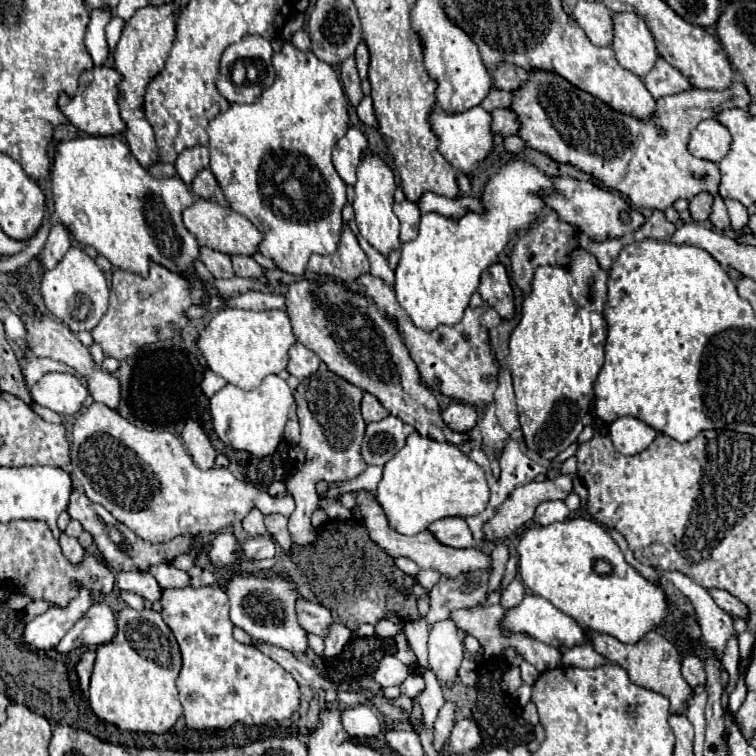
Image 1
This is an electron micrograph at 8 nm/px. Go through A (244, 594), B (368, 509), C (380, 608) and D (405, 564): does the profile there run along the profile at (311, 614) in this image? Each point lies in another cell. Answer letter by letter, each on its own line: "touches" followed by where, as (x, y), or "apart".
A: touches (298, 617)
B: apart
C: touches (329, 609)
D: apart

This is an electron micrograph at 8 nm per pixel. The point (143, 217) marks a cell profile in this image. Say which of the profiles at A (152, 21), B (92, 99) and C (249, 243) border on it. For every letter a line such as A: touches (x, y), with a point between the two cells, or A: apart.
A: touches (133, 154)
B: touches (101, 135)
C: touches (185, 226)

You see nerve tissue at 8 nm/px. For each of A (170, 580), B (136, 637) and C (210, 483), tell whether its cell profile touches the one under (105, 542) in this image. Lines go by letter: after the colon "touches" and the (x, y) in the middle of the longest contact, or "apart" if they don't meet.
A: touches (158, 564)
B: apart
C: touches (126, 525)

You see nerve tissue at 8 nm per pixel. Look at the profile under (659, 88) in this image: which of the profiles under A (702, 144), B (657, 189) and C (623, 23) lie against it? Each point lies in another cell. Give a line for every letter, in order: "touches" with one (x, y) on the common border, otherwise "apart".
A: apart
B: touches (674, 93)
C: touches (651, 68)

